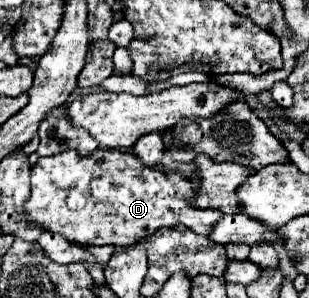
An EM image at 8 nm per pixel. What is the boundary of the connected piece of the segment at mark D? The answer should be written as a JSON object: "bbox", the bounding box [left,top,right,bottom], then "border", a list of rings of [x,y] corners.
{"bbox":[26,150,222,246],"border":[[[64,150],[60,154],[40,158],[32,168],[32,196],[26,200],[28,218],[48,232],[62,234],[70,238],[70,242],[78,242],[82,246],[94,244],[112,244],[112,246],[132,246],[138,240],[154,234],[160,228],[176,228],[184,226],[196,234],[210,236],[210,230],[222,214],[218,210],[202,210],[192,204],[194,194],[188,178],[180,172],[156,170],[136,158],[132,152],[120,150],[96,150],[92,154],[80,154],[78,150]]]}

